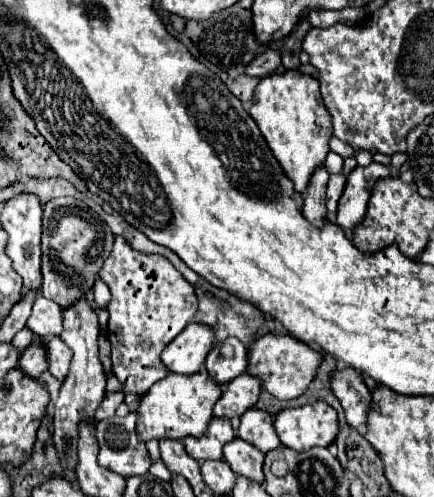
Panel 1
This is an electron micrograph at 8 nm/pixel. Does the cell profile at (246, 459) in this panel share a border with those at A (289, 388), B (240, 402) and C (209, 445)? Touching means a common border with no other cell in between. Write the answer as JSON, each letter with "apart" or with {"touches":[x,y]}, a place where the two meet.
{"A":"apart","B":"apart","C":{"touches":[224,446]}}

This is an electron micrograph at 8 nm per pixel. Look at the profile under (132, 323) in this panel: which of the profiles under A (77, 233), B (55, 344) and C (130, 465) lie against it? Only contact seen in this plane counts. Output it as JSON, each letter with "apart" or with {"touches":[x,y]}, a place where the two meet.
{"A":{"touches":[107,256]},"B":"apart","C":{"touches":[133,394]}}

